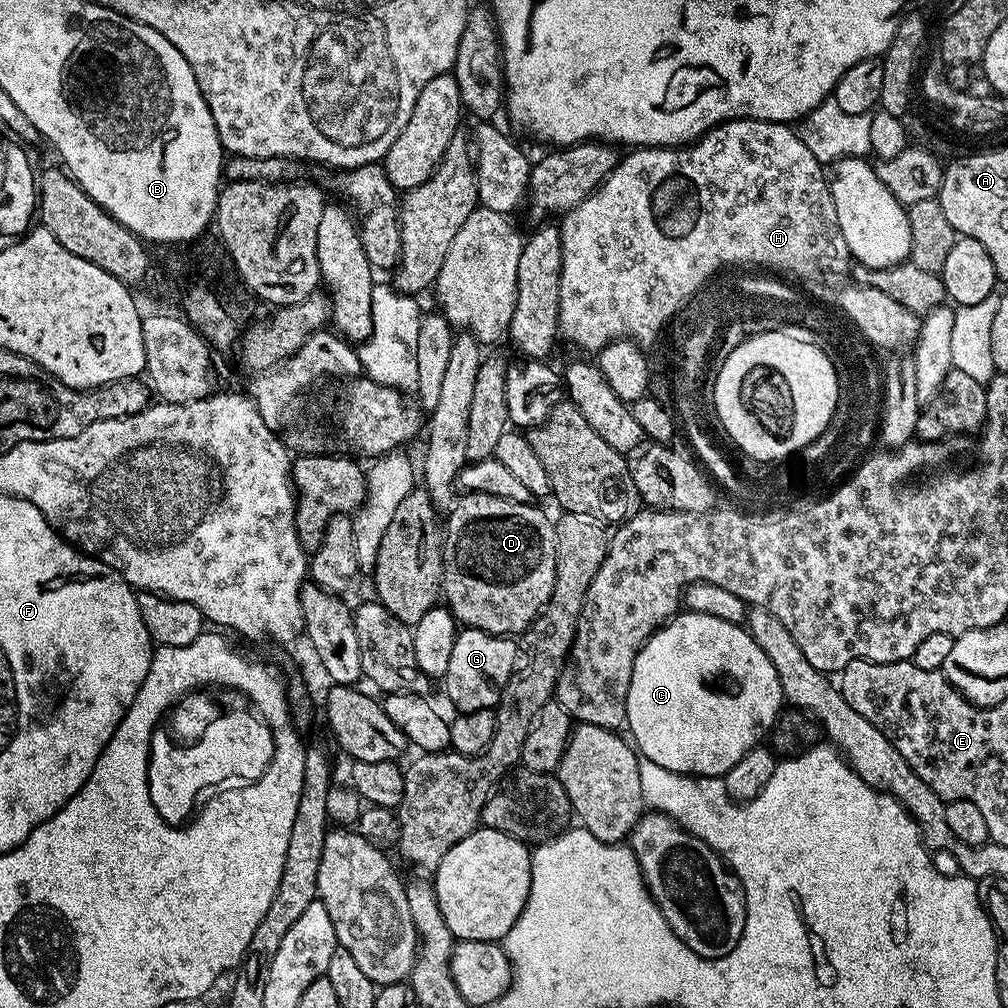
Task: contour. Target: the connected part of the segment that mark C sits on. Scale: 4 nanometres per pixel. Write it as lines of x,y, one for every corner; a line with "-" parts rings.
684,610
673,616
664,627
658,629
636,653
634,670
630,674
630,690
626,694
626,714
628,715
626,728
627,731
632,731
631,739
634,741
637,753
650,758
650,762
671,772
681,772
683,776
723,777
724,773
732,769
734,762
738,762
738,758
742,758
742,754
757,747
763,741
760,739
763,736
765,739
771,733
785,704
782,686
778,682
778,673
774,671
770,658
766,658
766,654
762,654
762,646
758,646
758,642
754,642
747,627
722,622
722,618
710,618
710,614
698,614

